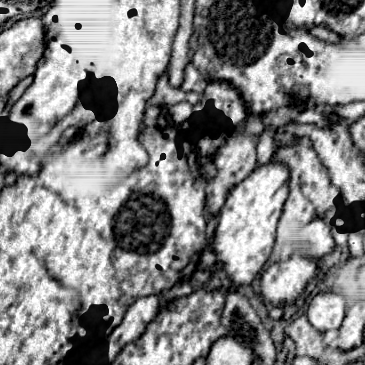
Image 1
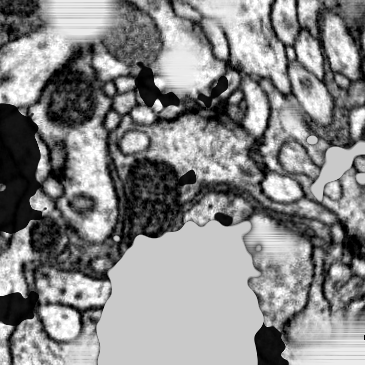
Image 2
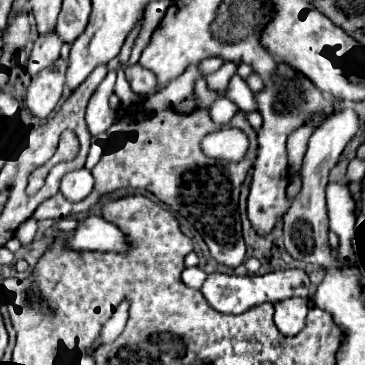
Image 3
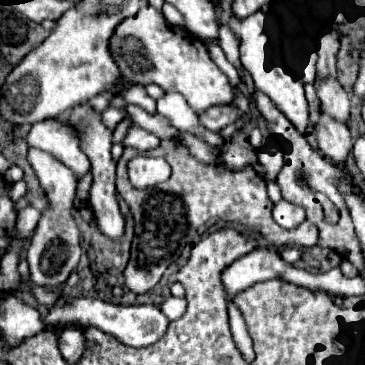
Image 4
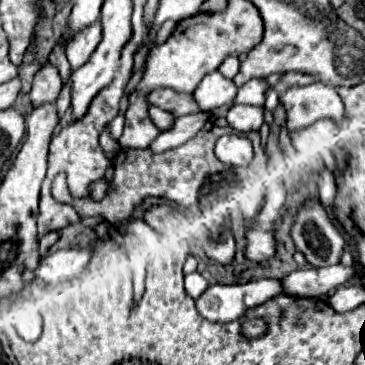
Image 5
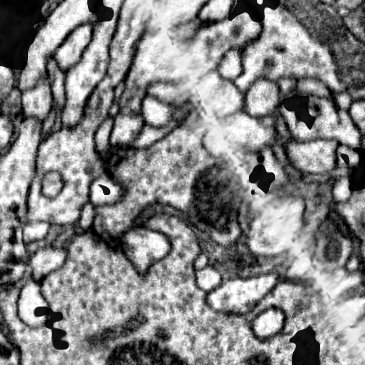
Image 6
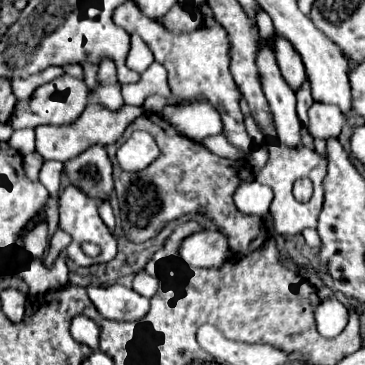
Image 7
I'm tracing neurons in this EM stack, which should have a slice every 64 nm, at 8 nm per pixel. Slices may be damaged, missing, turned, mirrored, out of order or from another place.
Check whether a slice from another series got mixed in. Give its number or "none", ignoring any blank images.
1

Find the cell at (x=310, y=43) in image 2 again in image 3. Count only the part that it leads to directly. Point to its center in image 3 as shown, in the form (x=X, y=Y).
(x=46, y=51)

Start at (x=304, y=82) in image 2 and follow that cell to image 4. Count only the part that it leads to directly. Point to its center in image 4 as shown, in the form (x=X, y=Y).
(x=333, y=139)

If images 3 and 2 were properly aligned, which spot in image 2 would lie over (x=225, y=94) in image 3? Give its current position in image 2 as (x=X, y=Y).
(x=136, y=103)

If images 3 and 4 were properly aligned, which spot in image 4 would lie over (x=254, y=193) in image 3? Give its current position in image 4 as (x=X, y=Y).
(x=117, y=215)

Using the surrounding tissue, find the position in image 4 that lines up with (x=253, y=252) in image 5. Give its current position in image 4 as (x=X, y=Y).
(x=110, y=273)

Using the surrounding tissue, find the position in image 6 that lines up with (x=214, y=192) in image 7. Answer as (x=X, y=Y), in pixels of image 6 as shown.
(x=151, y=188)

